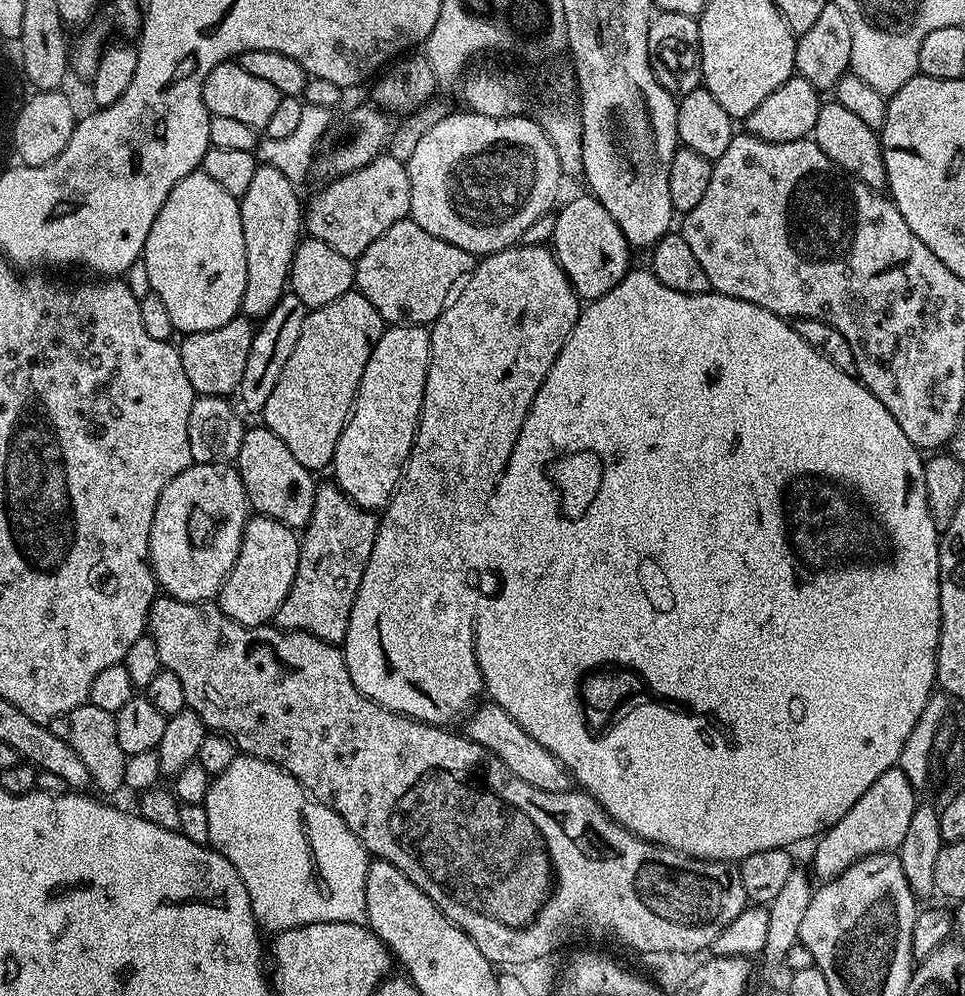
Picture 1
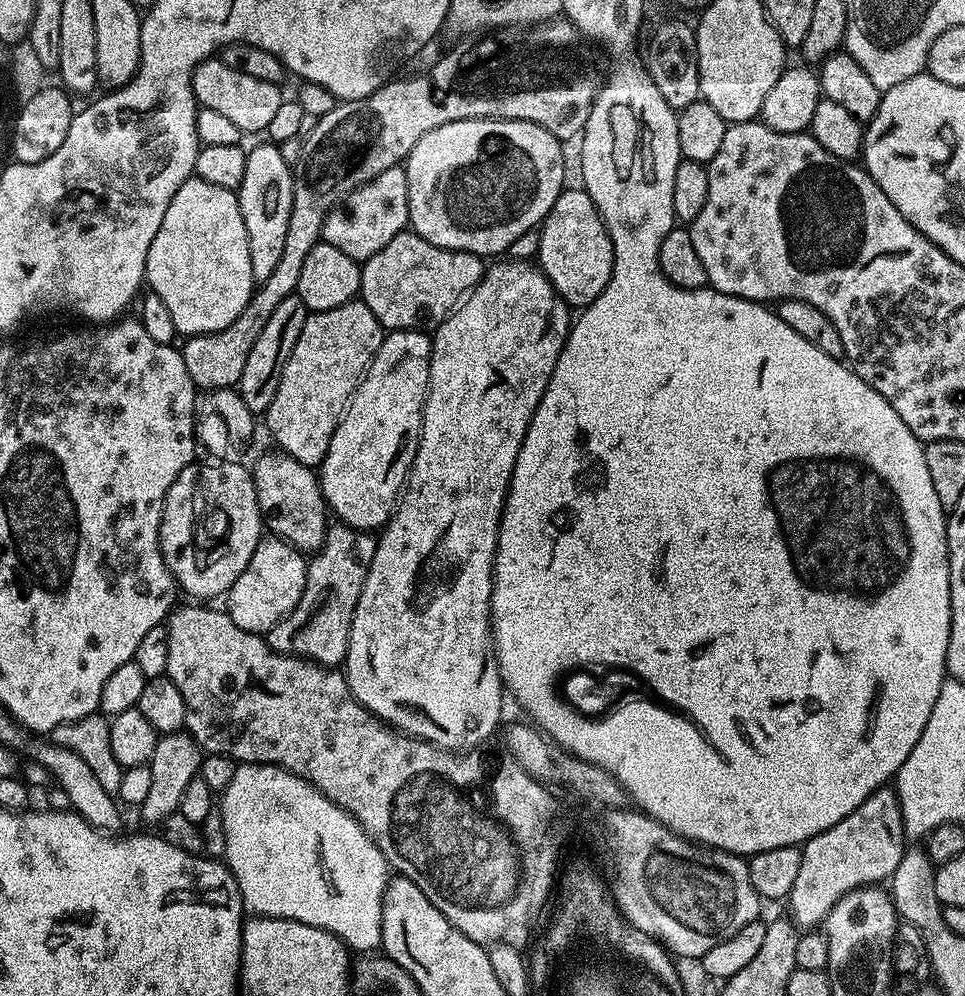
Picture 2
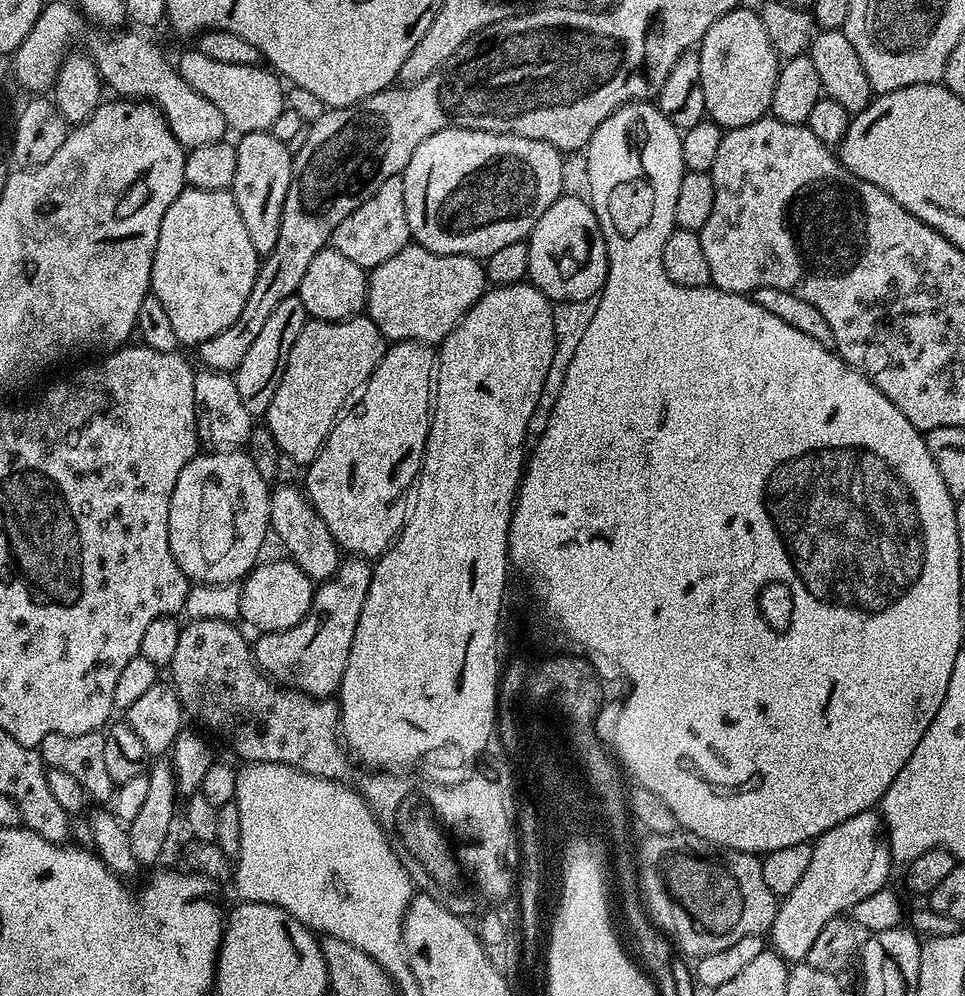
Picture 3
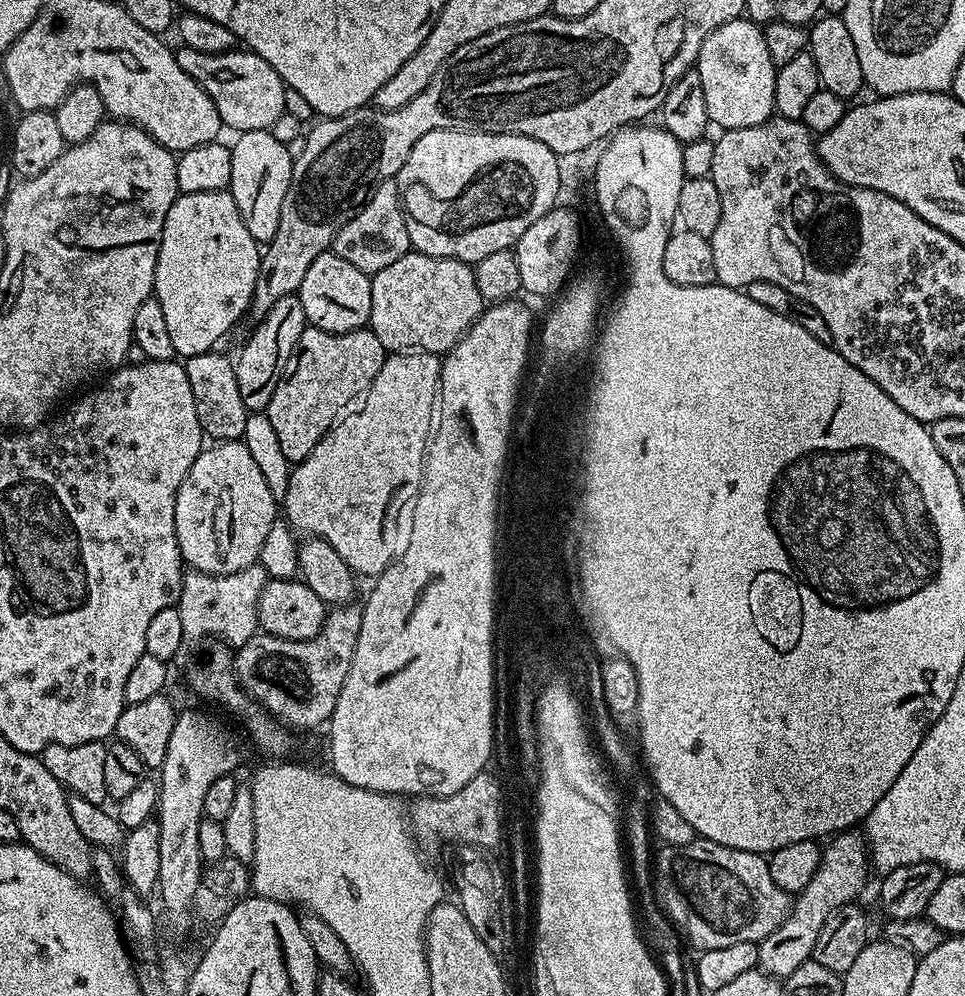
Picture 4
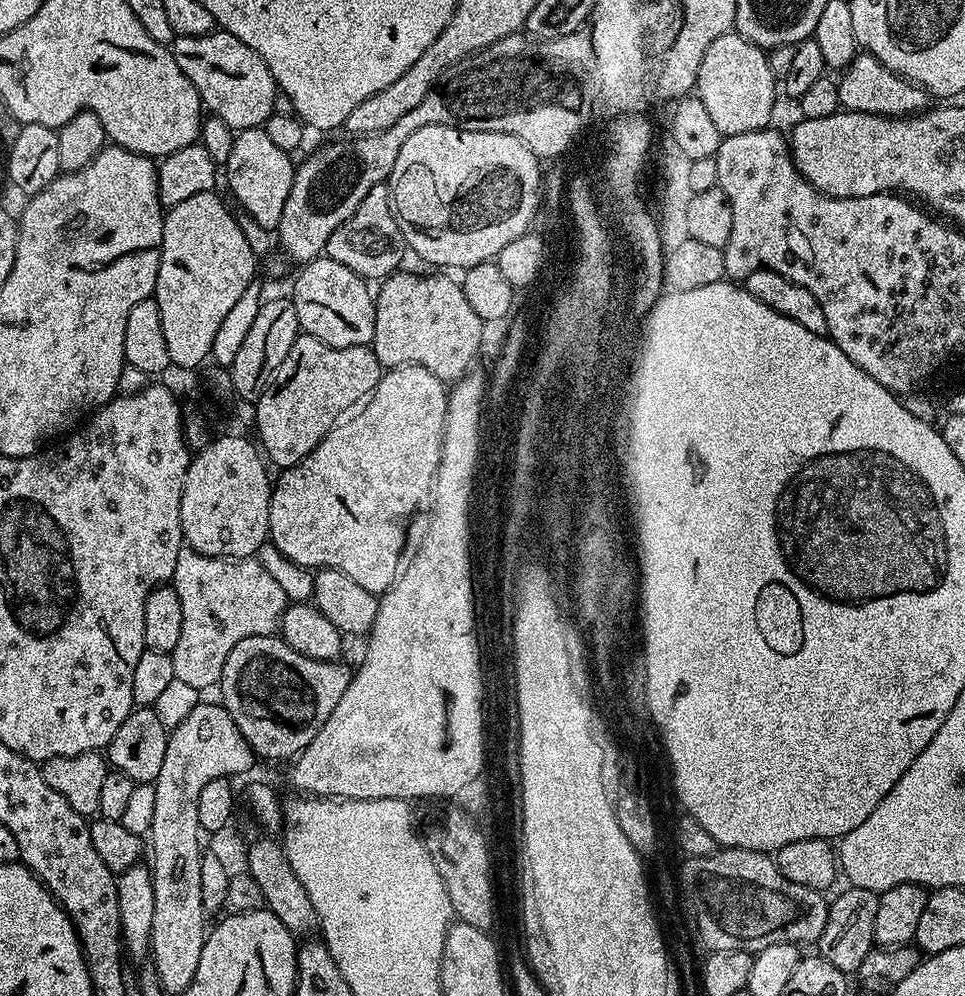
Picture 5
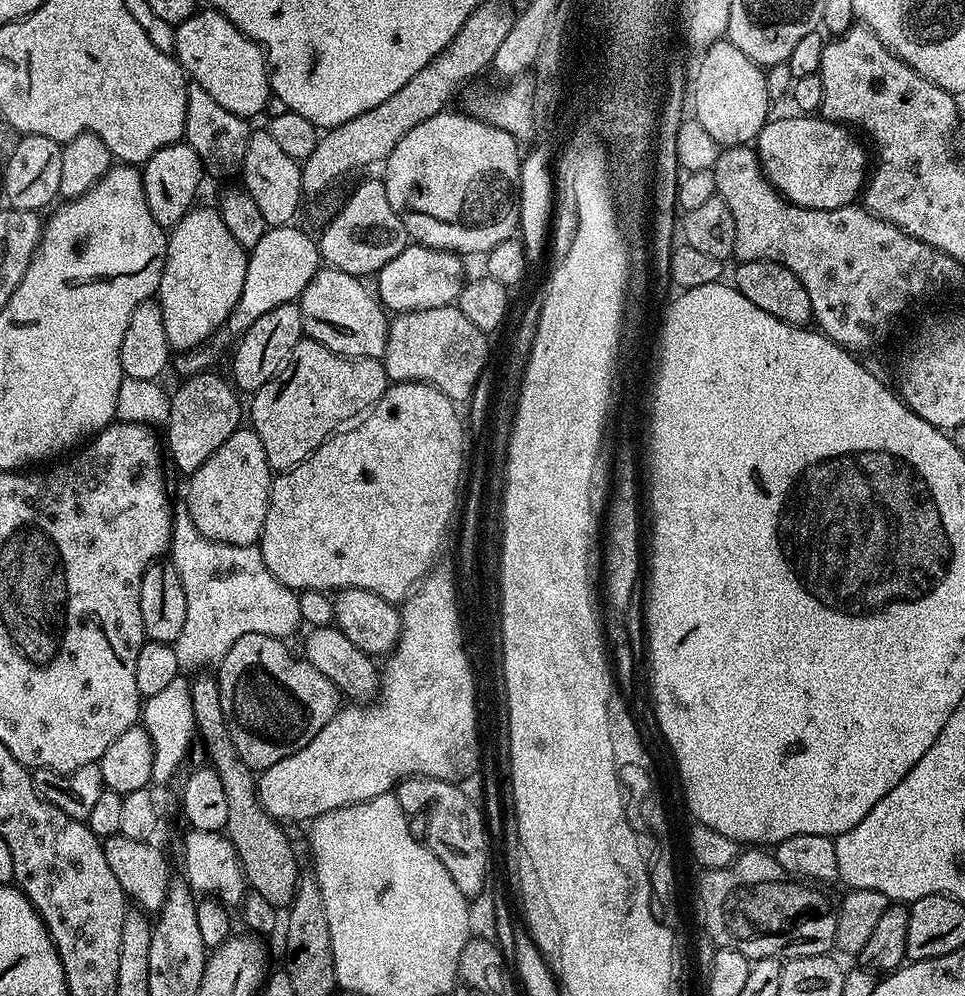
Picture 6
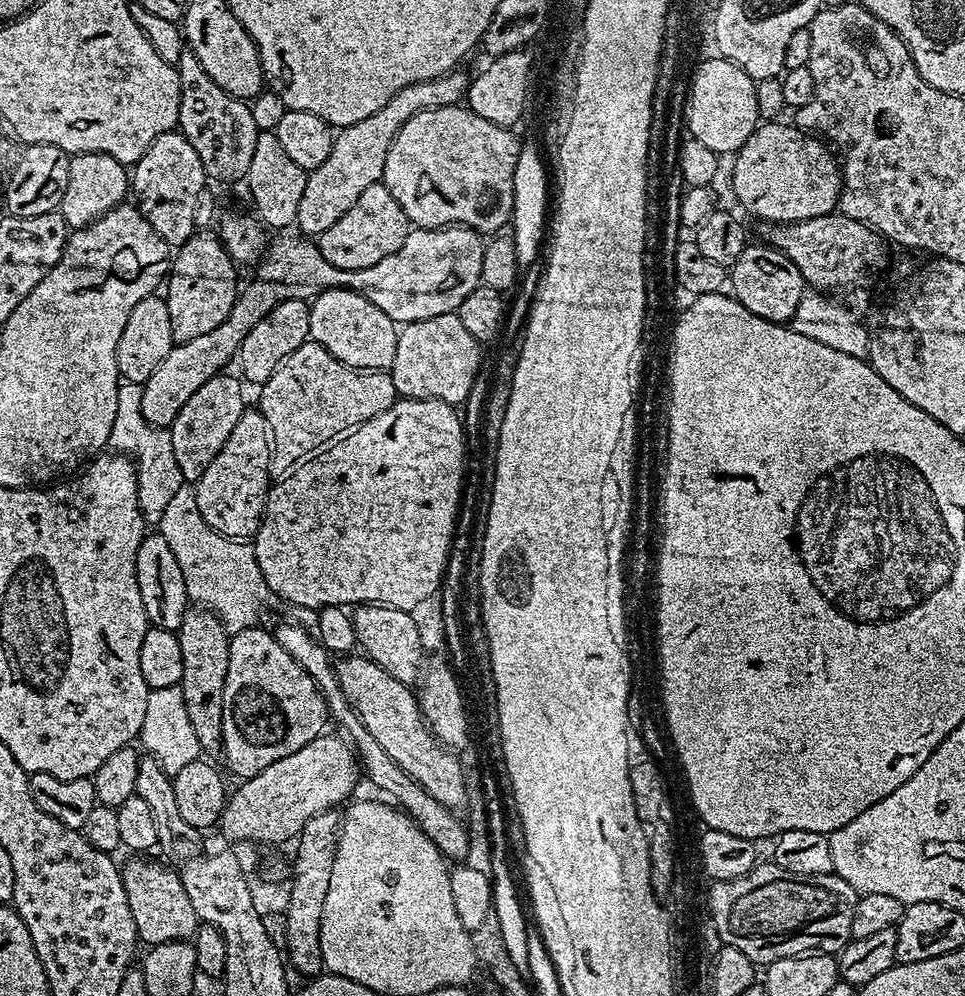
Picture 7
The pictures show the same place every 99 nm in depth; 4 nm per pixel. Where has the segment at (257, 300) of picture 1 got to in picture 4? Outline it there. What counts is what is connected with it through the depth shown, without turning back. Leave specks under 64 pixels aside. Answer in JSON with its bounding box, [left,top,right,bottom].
[227,130,293,246]

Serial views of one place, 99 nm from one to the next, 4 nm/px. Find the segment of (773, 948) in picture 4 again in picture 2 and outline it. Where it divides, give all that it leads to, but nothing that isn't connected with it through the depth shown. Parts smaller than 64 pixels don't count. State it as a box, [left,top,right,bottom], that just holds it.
[786,787,906,930]

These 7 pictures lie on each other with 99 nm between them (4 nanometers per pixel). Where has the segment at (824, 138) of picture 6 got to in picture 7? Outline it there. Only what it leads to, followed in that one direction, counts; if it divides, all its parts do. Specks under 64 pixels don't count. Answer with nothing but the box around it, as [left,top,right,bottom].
[732,122,842,225]

